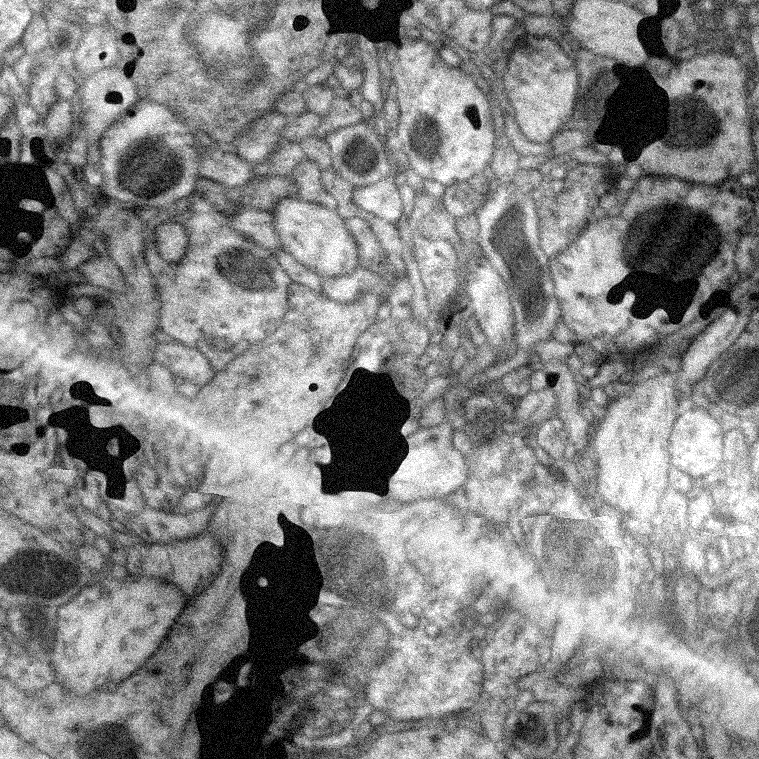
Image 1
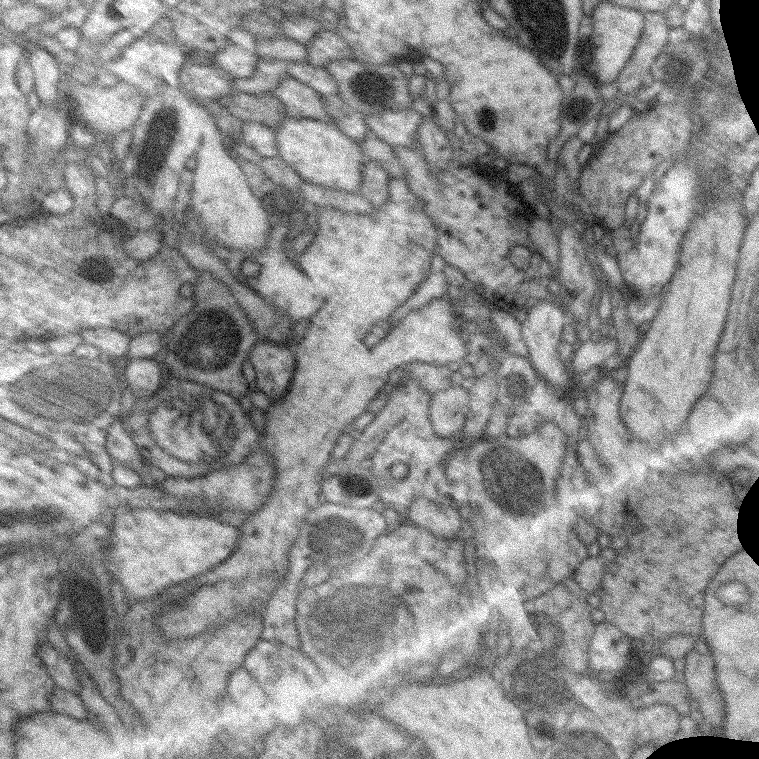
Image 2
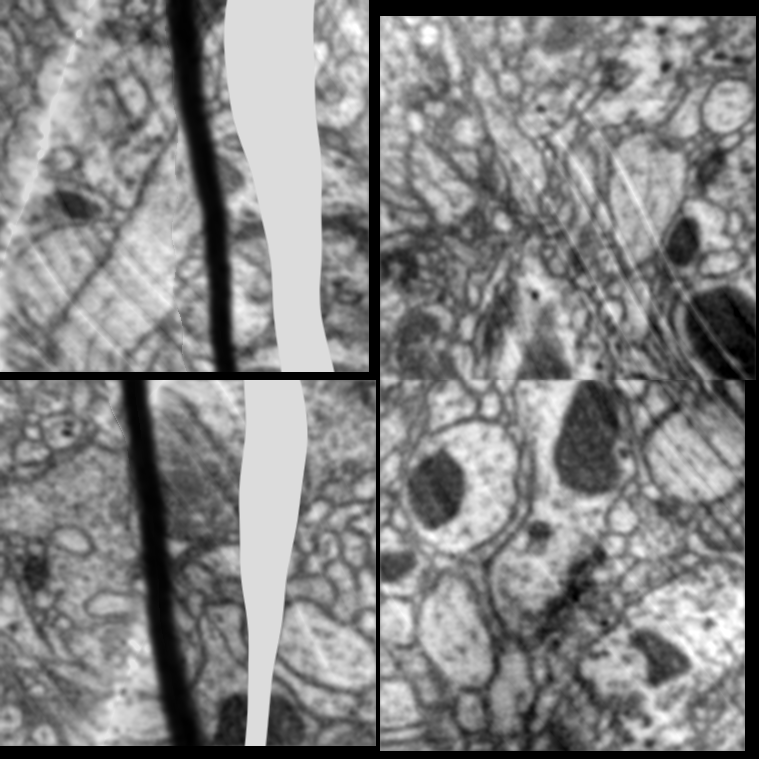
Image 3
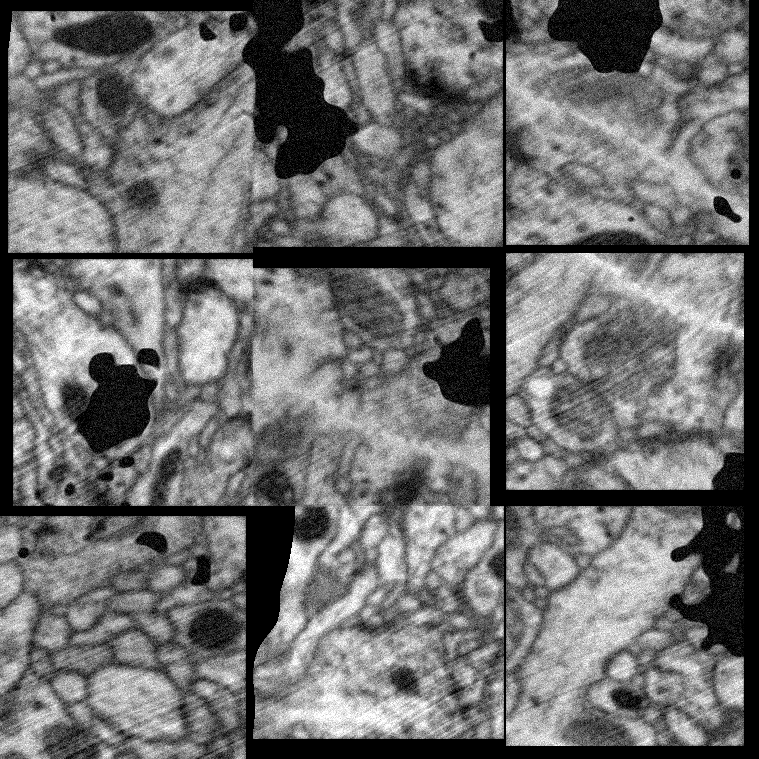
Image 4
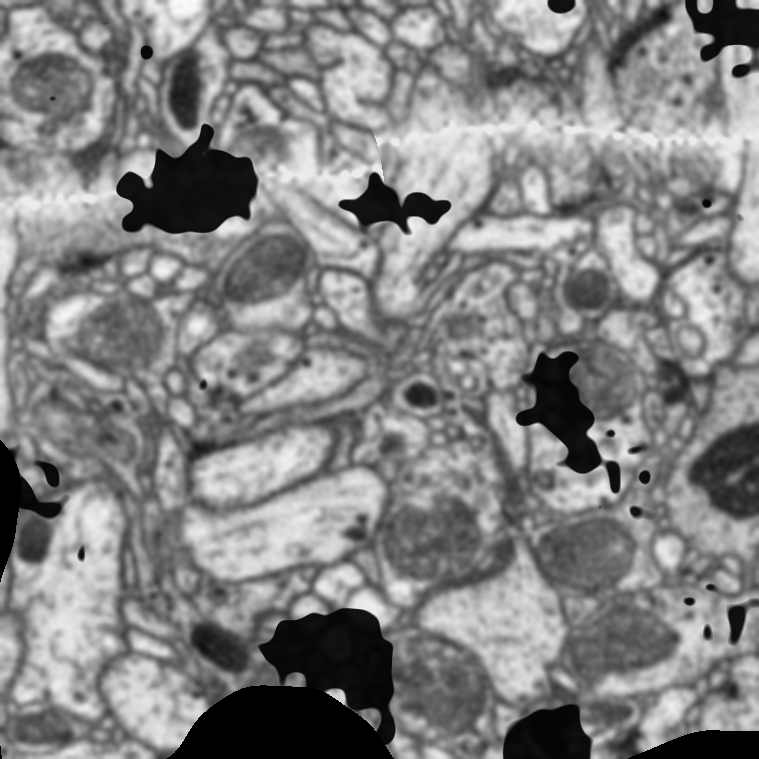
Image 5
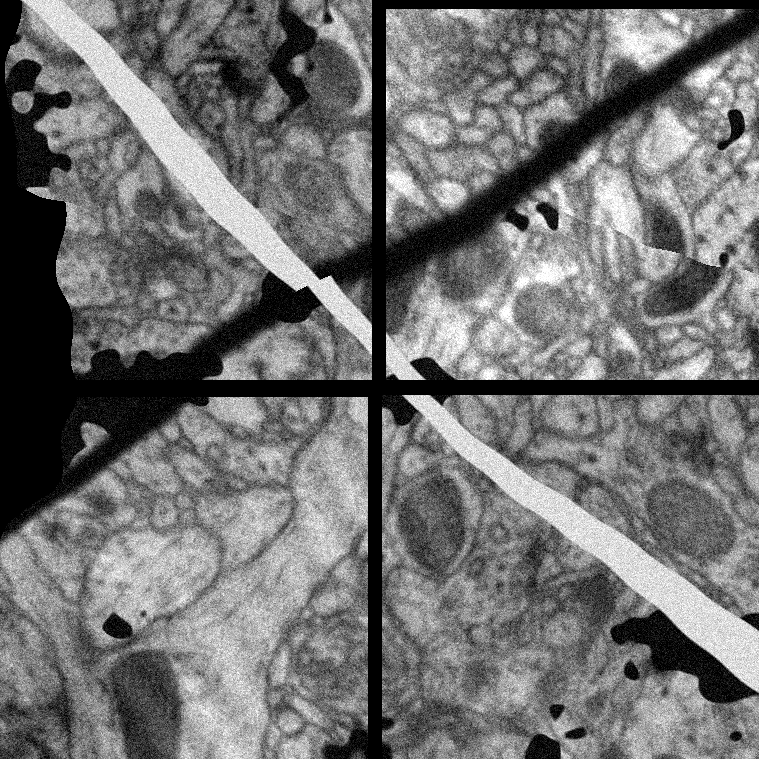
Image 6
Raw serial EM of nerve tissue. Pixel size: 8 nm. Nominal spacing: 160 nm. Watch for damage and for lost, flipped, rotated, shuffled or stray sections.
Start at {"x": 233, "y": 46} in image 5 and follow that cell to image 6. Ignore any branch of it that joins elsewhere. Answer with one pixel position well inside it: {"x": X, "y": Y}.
{"x": 432, "y": 130}

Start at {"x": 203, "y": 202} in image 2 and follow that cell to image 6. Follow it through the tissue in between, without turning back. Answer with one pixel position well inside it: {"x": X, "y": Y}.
{"x": 333, "y": 75}

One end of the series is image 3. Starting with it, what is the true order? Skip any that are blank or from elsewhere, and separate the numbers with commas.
3, 6, 1, 4, 2, 5

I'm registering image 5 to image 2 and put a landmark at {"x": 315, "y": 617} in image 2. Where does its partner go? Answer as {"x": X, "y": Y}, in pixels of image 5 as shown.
{"x": 382, "y": 530}

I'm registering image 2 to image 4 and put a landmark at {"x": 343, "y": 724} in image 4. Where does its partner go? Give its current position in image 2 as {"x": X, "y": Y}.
{"x": 37, "y": 313}

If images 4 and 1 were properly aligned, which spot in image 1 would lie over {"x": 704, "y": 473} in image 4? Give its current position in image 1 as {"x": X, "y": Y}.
{"x": 457, "y": 740}

